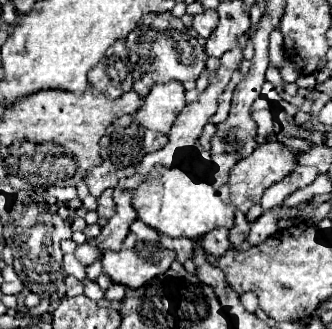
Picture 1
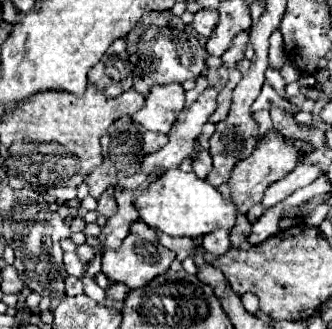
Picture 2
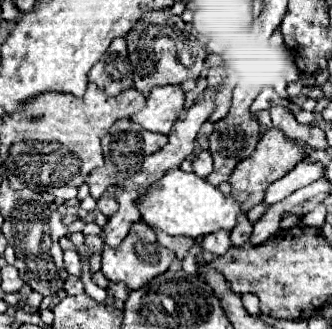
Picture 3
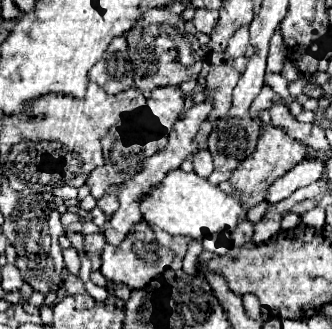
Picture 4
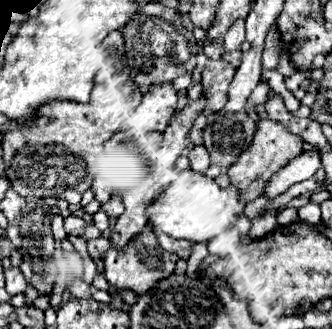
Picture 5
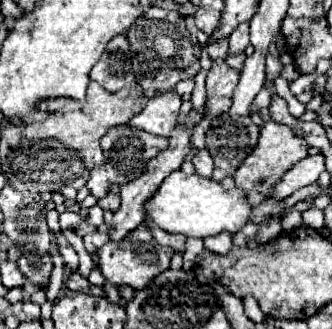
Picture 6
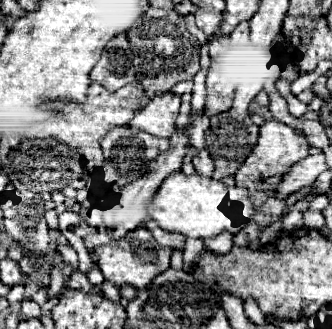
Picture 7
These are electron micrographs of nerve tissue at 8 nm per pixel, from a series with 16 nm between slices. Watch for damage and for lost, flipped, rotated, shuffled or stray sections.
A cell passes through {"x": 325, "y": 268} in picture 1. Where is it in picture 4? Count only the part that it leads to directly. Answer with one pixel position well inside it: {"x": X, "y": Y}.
{"x": 295, "y": 274}

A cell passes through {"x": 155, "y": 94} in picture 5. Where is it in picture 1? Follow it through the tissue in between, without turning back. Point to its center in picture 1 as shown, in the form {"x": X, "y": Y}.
{"x": 163, "y": 104}

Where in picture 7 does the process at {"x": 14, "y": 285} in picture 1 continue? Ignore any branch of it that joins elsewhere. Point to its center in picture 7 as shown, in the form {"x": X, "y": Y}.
{"x": 11, "y": 275}

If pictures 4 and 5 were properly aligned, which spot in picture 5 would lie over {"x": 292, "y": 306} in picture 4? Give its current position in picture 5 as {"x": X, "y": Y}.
{"x": 288, "y": 302}

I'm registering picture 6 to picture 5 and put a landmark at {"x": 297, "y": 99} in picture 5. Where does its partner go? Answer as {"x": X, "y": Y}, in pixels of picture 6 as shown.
{"x": 301, "y": 104}

